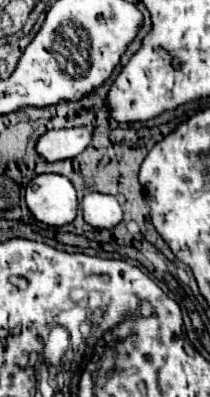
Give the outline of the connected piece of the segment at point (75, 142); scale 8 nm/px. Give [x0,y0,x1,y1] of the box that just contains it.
[36,126,92,162]

